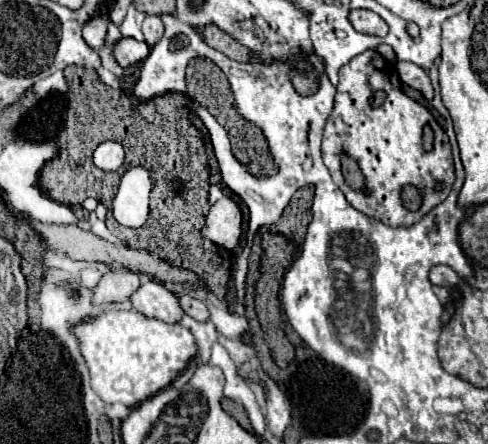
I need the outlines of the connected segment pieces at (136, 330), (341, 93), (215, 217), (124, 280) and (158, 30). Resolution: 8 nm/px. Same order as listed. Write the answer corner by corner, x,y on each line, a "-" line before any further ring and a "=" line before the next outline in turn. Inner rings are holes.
136,310
104,312
94,320
74,326
74,334
80,340
80,350
88,362
92,388
108,404
122,402
134,408
170,386
170,382
188,366
188,360
200,356
198,342
190,330
180,324
148,318
=
376,50
362,52
352,58
344,68
340,68
340,84
334,100
334,110
326,122
322,138
322,158
328,166
334,182
344,192
346,200
366,216
386,222
388,226
412,226
434,206
446,200
454,184
454,164
450,142
446,132
438,126
434,116
418,102
408,98
400,88
400,78
392,62
384,60
-
374,90
386,92
386,102
378,108
370,108
368,98
-
430,126
434,130
434,150
426,152
422,148
422,128
-
346,150
358,162
366,190
354,190
346,184
340,170
340,152
-
442,180
444,190
434,192
434,184
-
404,184
414,184
422,194
422,206
410,212
402,206
400,188
=
222,198
210,208
204,224
204,236
226,250
234,250
242,234
242,214
236,202
=
116,270
102,276
100,284
94,290
92,304
112,304
112,302
126,302
130,300
132,292
140,286
140,276
130,270
=
146,16
142,24
142,32
144,32
144,42
148,46
154,46
164,36
164,22
160,20
160,16

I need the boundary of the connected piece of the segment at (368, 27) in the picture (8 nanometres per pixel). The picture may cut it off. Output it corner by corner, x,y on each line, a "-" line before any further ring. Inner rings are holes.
350,10
348,20
358,32
374,34
374,36
386,36
388,34
388,24
378,14
374,14
372,10

